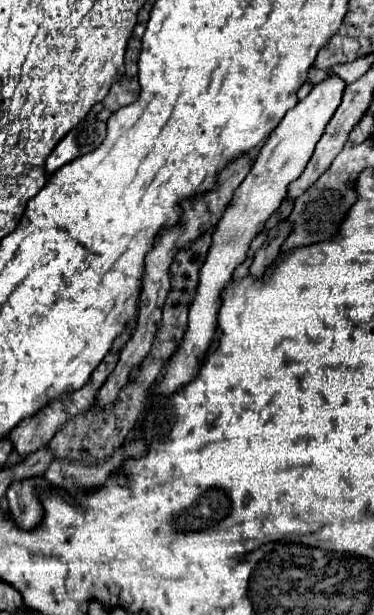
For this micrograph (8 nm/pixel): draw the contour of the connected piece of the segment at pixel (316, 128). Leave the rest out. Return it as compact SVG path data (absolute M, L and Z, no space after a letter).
M330 75L324 81L316 83L312 87L312 91L308 93L308 97L298 101L296 107L292 107L284 115L280 125L272 131L272 135L260 149L260 155L258 155L252 171L236 189L232 203L228 205L224 217L220 219L220 223L216 227L216 241L208 253L208 261L204 263L204 269L200 269L200 289L196 293L196 301L192 303L192 309L188 315L188 329L186 329L184 341L182 341L180 349L176 351L176 355L170 359L162 381L158 381L154 385L154 395L168 397L172 391L176 391L178 387L192 381L192 377L198 373L200 359L208 351L208 345L216 331L216 313L218 313L220 293L222 293L224 285L232 279L234 269L246 259L250 241L258 235L258 231L264 227L268 217L280 207L282 199L286 197L288 185L294 179L298 179L300 173L306 169L306 165L314 153L314 147L324 133L324 127L328 125L328 121L332 119L334 111L338 109L340 101L342 101L344 87L346 87L346 81L340 79L338 75Z

